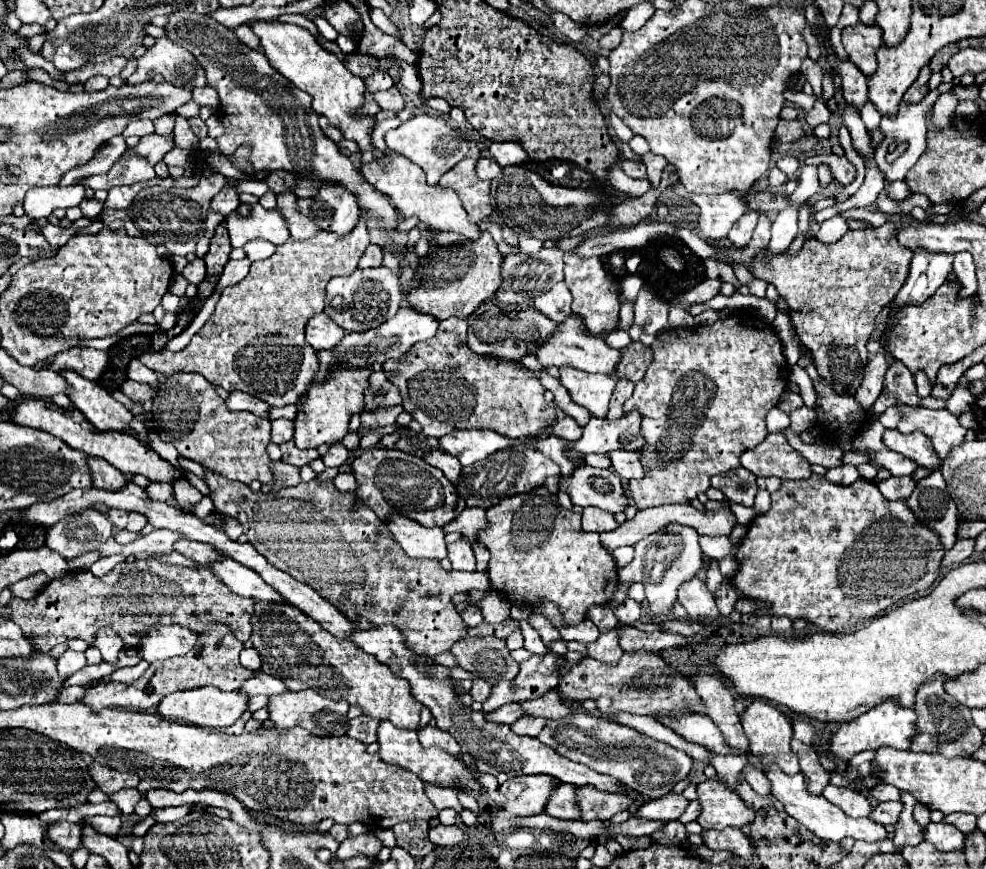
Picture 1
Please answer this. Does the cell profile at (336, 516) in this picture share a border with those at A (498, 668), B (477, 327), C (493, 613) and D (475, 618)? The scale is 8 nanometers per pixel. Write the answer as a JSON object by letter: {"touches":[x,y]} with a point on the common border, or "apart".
{"A":{"touches":[477,636]},"B":"apart","C":{"touches":[496,623]},"D":{"touches":[468,624]}}

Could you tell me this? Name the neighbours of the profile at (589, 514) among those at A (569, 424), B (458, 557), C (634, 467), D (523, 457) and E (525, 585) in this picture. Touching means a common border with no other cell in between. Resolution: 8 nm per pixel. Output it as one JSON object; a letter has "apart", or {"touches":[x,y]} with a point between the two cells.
{"A":"apart","B":"apart","C":"apart","D":"apart","E":{"touches":[583,529]}}

